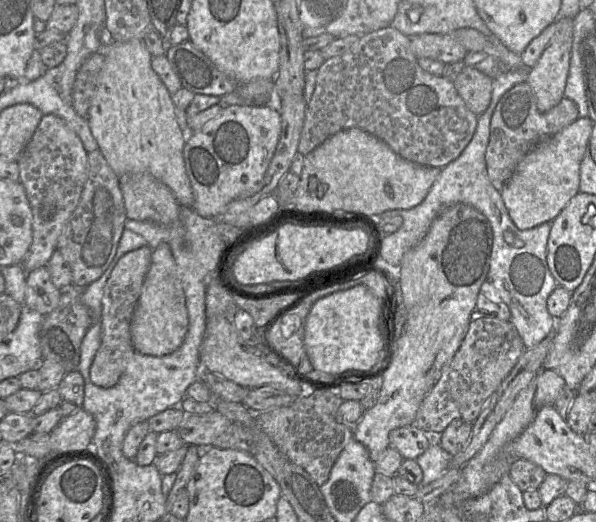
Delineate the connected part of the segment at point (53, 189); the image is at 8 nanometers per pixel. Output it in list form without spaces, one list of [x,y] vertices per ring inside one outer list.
[[[43,115],[17,163],[20,182],[32,209],[33,241],[21,266],[31,272],[46,266],[76,209],[88,174],[88,153],[79,137],[56,115]]]

